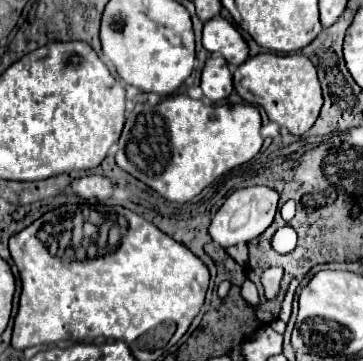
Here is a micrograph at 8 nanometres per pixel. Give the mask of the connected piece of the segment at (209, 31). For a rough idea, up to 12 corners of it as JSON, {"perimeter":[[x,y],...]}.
{"perimeter":[[222,16],[204,24],[202,44],[228,64],[248,60],[248,44]]}

